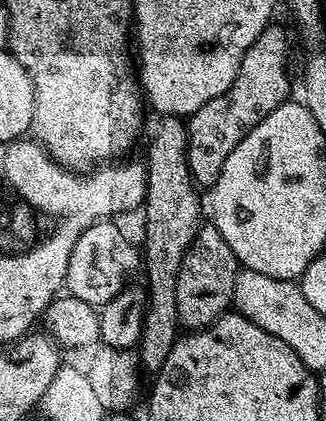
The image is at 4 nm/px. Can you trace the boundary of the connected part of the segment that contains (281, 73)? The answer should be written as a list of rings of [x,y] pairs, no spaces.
[[[267,26],[257,37],[257,41],[253,41],[253,45],[241,61],[241,69],[237,69],[237,77],[233,81],[233,85],[229,85],[229,89],[225,89],[225,93],[221,93],[221,97],[213,97],[213,101],[201,105],[201,109],[194,111],[186,120],[187,164],[191,170],[192,179],[200,188],[211,188],[215,184],[215,178],[221,173],[221,165],[225,161],[225,157],[229,157],[229,153],[233,153],[233,149],[237,149],[239,142],[258,123],[265,121],[265,117],[269,117],[269,113],[273,113],[273,109],[288,102],[290,95],[287,94],[291,91],[291,79],[287,76],[287,35],[281,28],[275,26]]]

